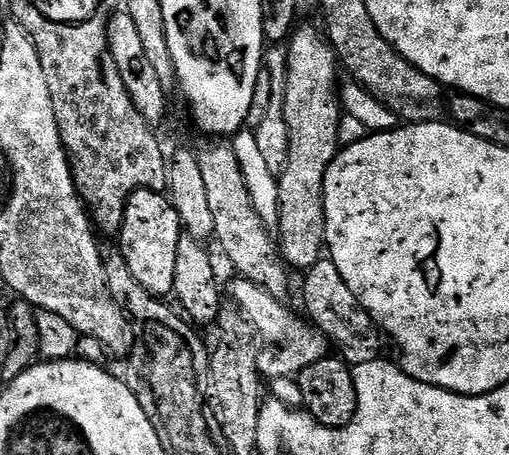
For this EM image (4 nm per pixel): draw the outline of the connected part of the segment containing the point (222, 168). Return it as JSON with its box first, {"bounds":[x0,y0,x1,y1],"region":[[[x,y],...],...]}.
{"bounds":[197,141,291,300],"region":[[[207,141],[203,148],[198,148],[197,154],[205,180],[209,209],[213,212],[214,242],[219,242],[220,249],[235,266],[236,276],[253,281],[253,285],[273,293],[273,297],[286,300],[287,294],[291,291],[291,279],[287,276],[289,268],[284,263],[283,256],[279,254],[279,245],[273,238],[272,232],[261,221],[261,217],[257,217],[257,209],[253,209],[253,200],[249,197],[249,188],[245,185],[245,176],[241,173],[241,165],[237,162],[234,146],[227,141]]]}

